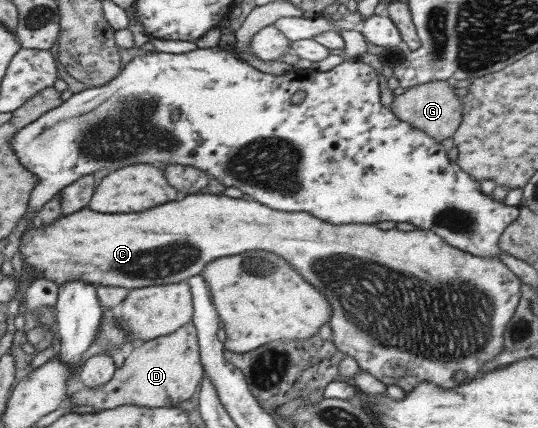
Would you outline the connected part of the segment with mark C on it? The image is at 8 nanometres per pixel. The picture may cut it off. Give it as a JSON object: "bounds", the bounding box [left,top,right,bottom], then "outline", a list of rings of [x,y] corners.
{"bounds":[16,191,521,391],"outline":[[[211,191],[184,195],[180,200],[172,200],[140,212],[100,213],[94,212],[87,207],[82,207],[72,214],[59,216],[54,223],[40,227],[40,229],[28,226],[22,232],[16,255],[20,254],[20,258],[24,258],[24,262],[34,268],[33,279],[48,279],[55,282],[57,286],[66,281],[78,279],[94,286],[119,286],[130,290],[150,285],[156,286],[186,281],[189,276],[200,274],[205,264],[208,264],[210,261],[246,251],[266,251],[277,254],[281,259],[290,263],[298,274],[302,274],[302,278],[306,282],[310,282],[314,288],[318,288],[318,292],[322,292],[322,296],[328,300],[328,304],[332,308],[328,324],[332,331],[332,342],[335,347],[340,351],[344,351],[345,356],[354,358],[360,371],[368,372],[370,376],[374,376],[376,380],[384,383],[385,386],[398,386],[402,391],[412,390],[423,382],[434,382],[440,388],[454,388],[454,386],[458,386],[458,382],[454,382],[454,378],[452,378],[452,374],[456,370],[462,370],[466,374],[466,380],[474,378],[480,372],[480,368],[502,350],[504,327],[512,318],[521,295],[521,282],[518,276],[505,264],[502,264],[498,259],[482,258],[481,256],[474,256],[457,248],[452,248],[440,237],[435,236],[434,232],[419,229],[412,230],[412,232],[400,232],[400,230],[396,229],[378,230],[375,224],[351,223],[332,225],[320,221],[320,218],[314,218],[307,212],[272,210],[254,200],[230,198],[223,194],[213,194]]]}

